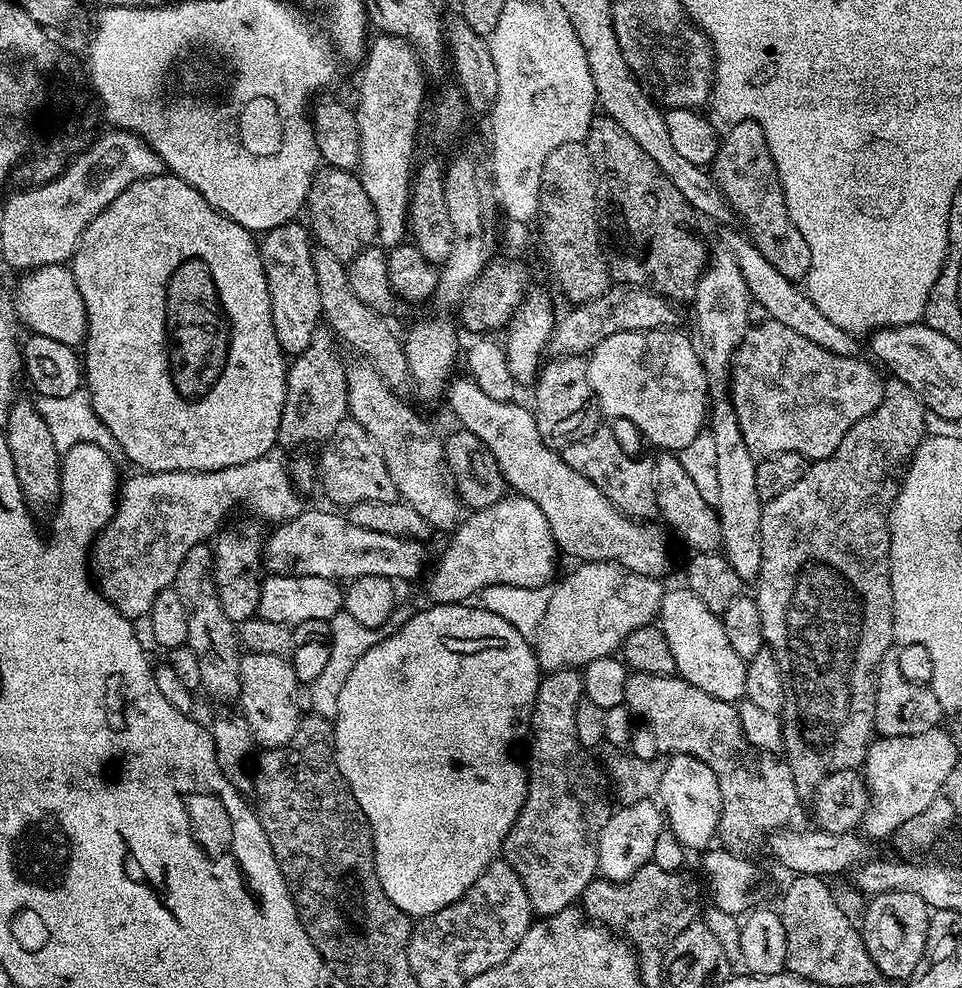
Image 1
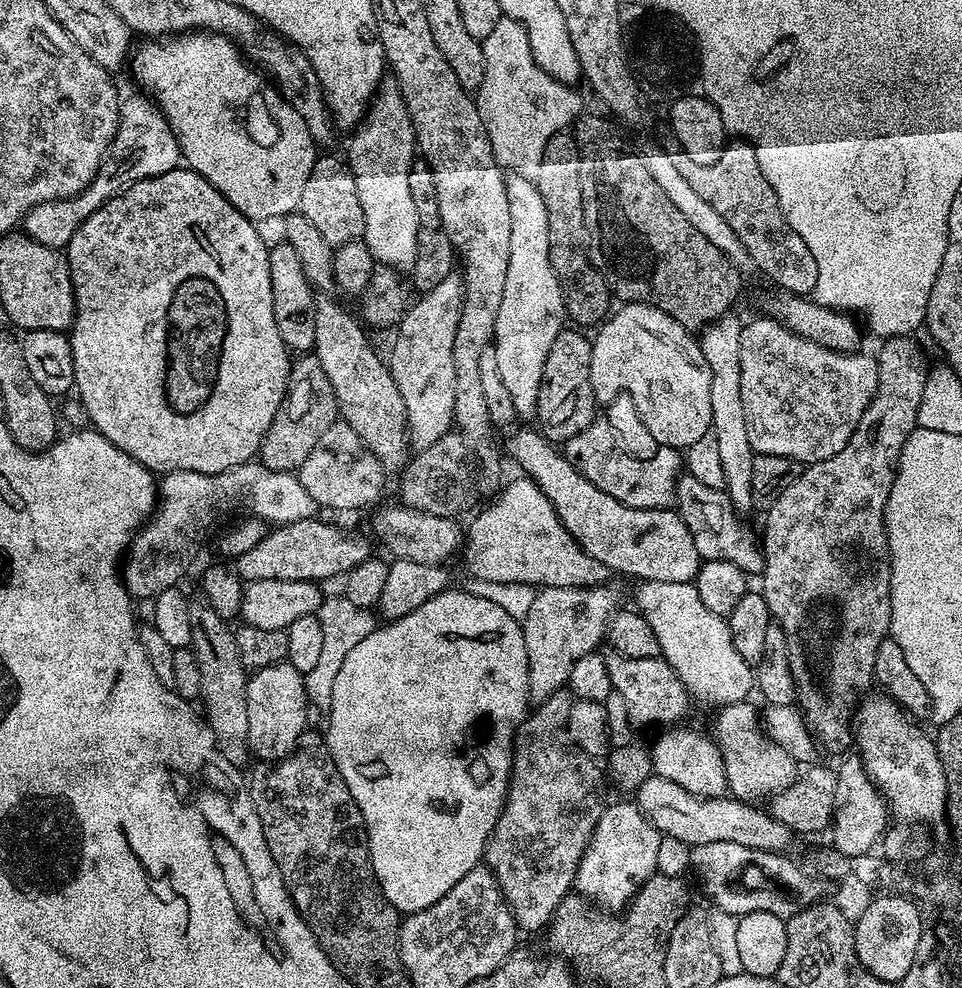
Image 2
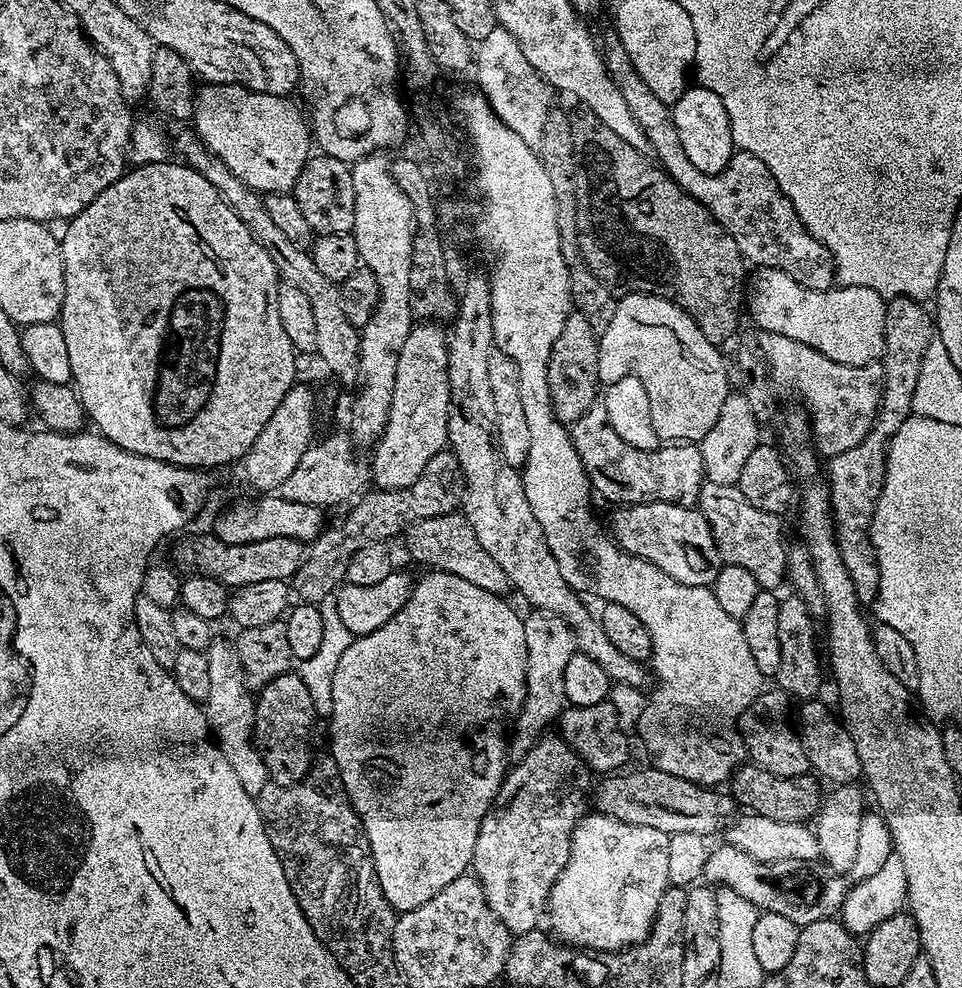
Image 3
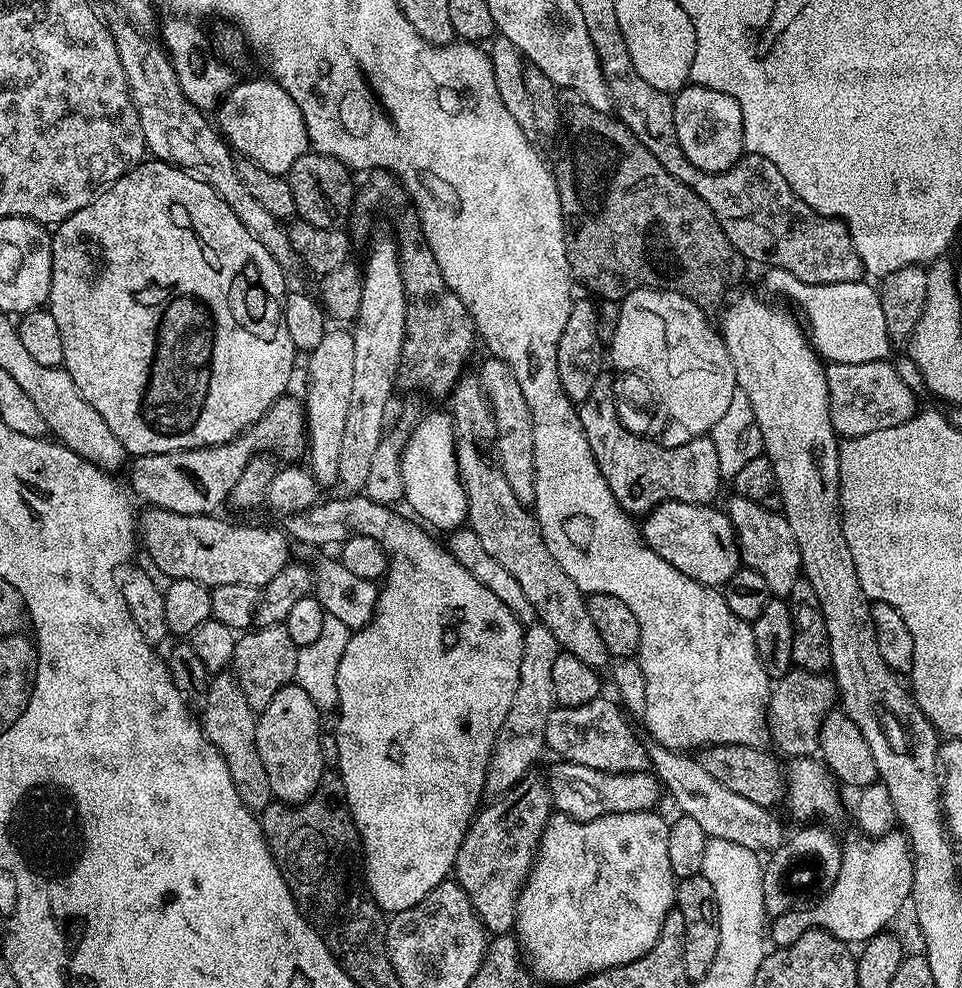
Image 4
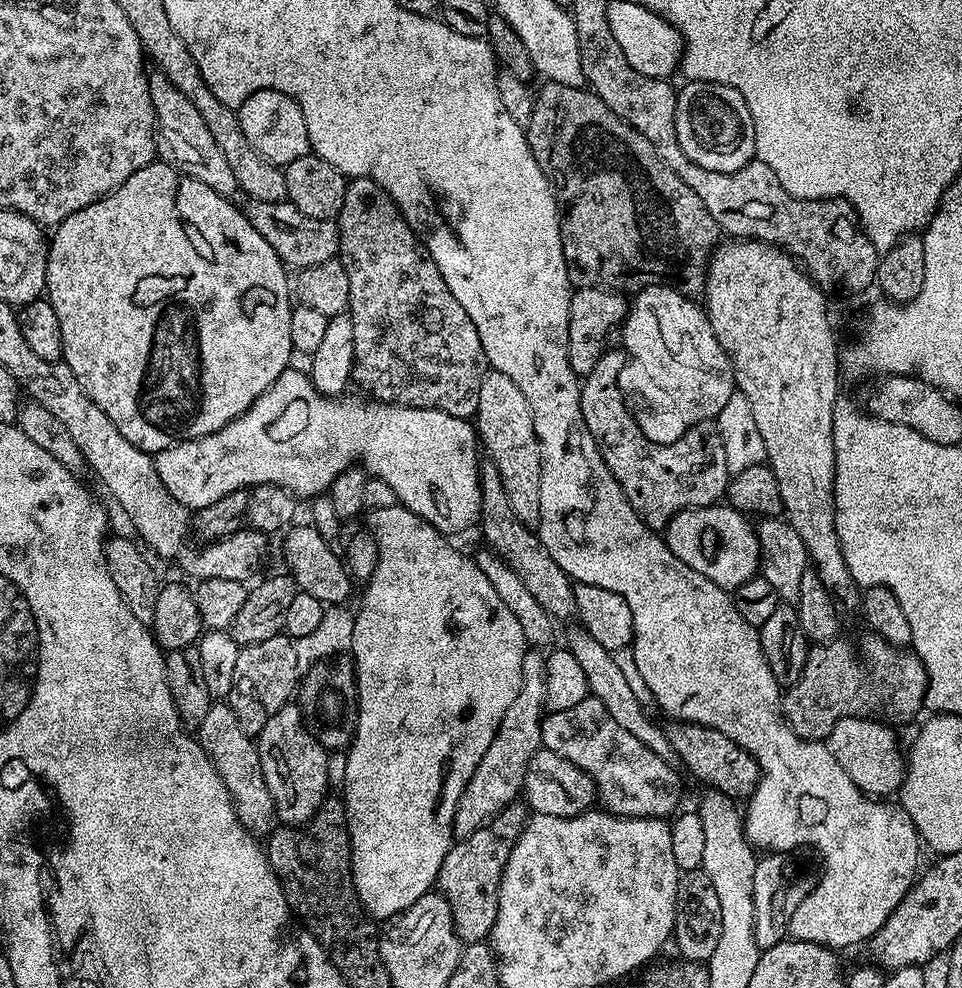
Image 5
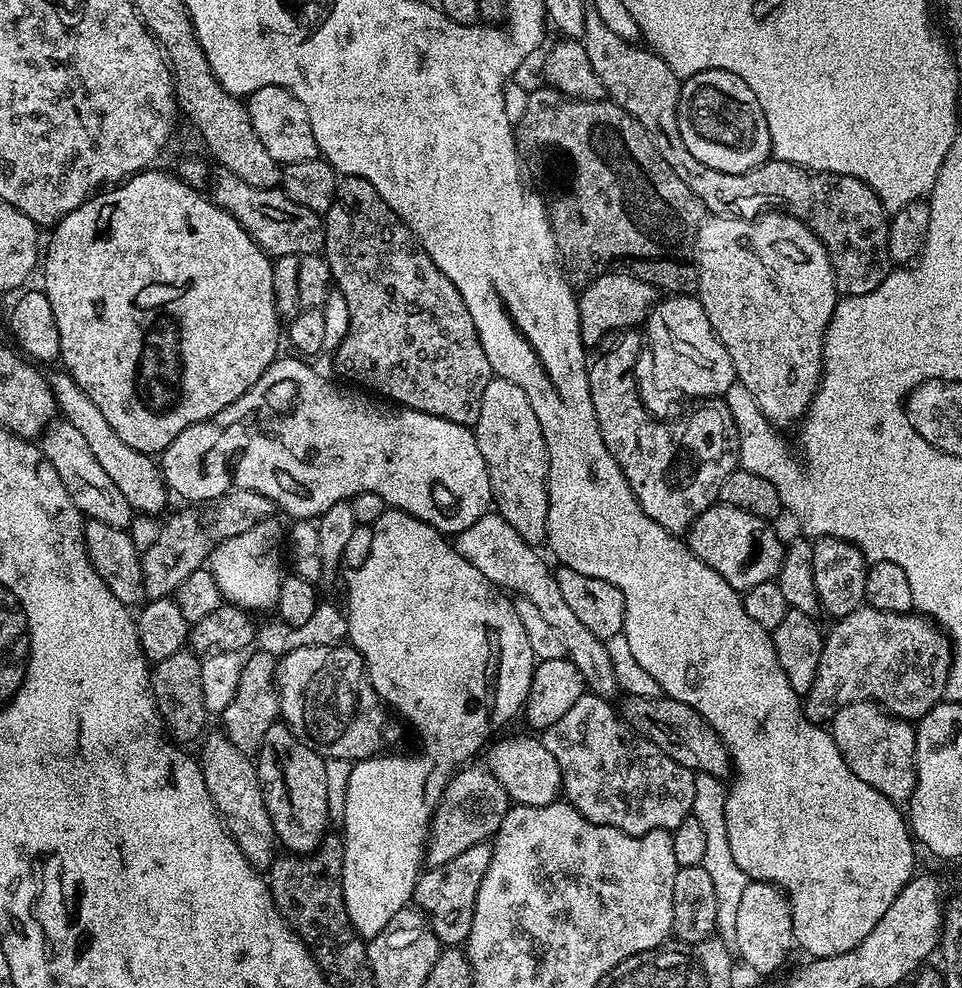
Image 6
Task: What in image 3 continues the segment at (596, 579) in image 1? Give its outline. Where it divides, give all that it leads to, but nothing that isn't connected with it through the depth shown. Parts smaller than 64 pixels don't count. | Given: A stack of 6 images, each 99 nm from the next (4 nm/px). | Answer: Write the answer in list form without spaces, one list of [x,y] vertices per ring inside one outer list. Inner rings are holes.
[[[535,610],[529,613],[529,616],[523,617],[526,630],[526,698],[520,713],[516,715],[506,744],[507,755],[513,761],[521,760],[541,739],[542,734],[547,733],[544,731],[559,721],[561,712],[568,704],[565,689],[566,662],[570,662],[572,655],[578,651],[570,626],[566,626],[558,614]]]

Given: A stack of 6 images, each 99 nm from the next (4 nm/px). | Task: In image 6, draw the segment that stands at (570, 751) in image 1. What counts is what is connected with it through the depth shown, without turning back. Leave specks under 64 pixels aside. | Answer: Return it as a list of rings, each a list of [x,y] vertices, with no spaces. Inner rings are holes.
[[[485,842],[470,846],[470,850],[462,850],[462,854],[458,854],[458,858],[450,858],[450,862],[442,862],[421,871],[412,900],[415,907],[428,917],[428,925],[434,930],[441,945],[460,946],[467,941],[470,924],[474,922],[478,886],[482,886],[482,878],[486,878],[486,868],[490,866],[491,857],[492,845]]]

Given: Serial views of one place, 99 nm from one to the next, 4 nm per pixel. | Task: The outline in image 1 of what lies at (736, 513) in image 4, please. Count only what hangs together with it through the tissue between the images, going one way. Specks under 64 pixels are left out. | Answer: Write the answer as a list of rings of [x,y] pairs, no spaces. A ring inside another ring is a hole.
[[[661,451],[660,457],[654,460],[654,479],[656,482],[656,510],[659,519],[685,544],[686,547],[692,548],[693,553],[697,552],[715,552],[721,547],[720,543],[720,520],[716,517],[715,507],[702,494],[698,494],[698,486],[694,486],[690,474],[682,470],[682,462],[679,455],[671,452]]]

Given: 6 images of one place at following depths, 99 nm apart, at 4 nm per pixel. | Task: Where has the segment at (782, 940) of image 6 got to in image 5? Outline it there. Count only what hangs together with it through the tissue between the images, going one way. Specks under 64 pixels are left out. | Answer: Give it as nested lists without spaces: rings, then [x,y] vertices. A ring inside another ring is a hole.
[[[799,851],[771,852],[759,857],[754,870],[754,938],[761,950],[789,935],[792,919],[802,902],[816,888],[818,868]]]

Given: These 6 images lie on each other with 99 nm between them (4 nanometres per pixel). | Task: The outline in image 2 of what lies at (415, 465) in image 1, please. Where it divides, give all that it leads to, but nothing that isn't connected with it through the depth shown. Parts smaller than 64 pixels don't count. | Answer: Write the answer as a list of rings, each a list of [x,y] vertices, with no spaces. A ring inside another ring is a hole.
[[[332,294],[316,297],[314,355],[322,370],[326,370],[330,386],[334,386],[336,407],[343,423],[349,424],[359,434],[365,446],[380,459],[380,465],[385,470],[403,469],[410,452],[410,441],[402,394],[398,394],[389,365],[385,361],[383,364],[379,354],[372,349],[365,325],[353,313],[352,317],[334,297]]]

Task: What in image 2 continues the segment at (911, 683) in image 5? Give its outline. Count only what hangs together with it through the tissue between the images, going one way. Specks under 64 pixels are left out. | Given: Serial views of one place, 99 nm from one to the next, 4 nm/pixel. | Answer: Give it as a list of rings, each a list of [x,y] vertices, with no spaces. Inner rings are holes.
[[[740,700],[736,704],[725,704],[717,712],[720,713],[716,716],[714,739],[720,745],[724,759],[723,779],[726,781],[727,791],[735,799],[764,802],[777,792],[789,788],[798,779],[797,760],[764,731],[758,708],[756,712],[752,702]]]

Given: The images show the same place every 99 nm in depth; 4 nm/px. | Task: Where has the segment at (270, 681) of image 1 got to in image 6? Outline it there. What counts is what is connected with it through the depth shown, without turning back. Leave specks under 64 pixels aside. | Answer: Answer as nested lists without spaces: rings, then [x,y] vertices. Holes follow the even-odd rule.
[[[277,722],[266,730],[266,738],[262,738],[255,761],[266,810],[270,810],[270,822],[274,822],[277,841],[283,847],[285,844],[288,847],[285,849],[292,854],[303,854],[319,848],[330,827],[325,757],[310,750],[310,746],[295,736],[287,724]]]

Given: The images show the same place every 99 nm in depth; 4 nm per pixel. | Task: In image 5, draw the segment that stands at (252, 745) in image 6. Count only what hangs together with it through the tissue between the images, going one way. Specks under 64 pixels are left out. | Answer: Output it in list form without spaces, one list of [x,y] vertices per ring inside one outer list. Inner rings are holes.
[[[287,635],[243,645],[234,669],[234,686],[226,697],[226,703],[234,710],[234,718],[238,718],[238,726],[242,726],[248,736],[259,737],[262,726],[270,722],[270,714],[282,710],[282,706],[293,699],[301,676],[296,645]]]

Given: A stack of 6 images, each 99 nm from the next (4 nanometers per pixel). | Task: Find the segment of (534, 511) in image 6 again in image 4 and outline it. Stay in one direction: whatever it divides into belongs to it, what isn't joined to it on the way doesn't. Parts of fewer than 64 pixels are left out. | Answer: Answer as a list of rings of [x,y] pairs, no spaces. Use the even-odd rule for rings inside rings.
[[[488,358],[478,369],[480,384],[492,404],[492,413],[496,423],[496,450],[500,457],[502,474],[506,474],[506,482],[510,482],[510,490],[518,494],[523,504],[529,506],[536,502],[536,475],[534,474],[534,430],[530,418],[530,406],[526,406],[526,398],[522,394],[522,386],[518,386],[518,378],[514,378],[514,370],[504,360]]]

